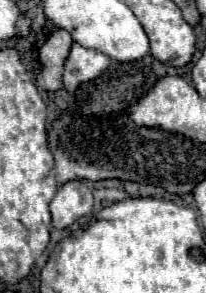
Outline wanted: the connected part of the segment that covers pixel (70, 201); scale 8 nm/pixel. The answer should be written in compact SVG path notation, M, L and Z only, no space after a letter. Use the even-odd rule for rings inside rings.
M71 180L61 186L55 198L49 204L51 224L57 230L63 230L83 218L93 208L93 192L83 180Z

